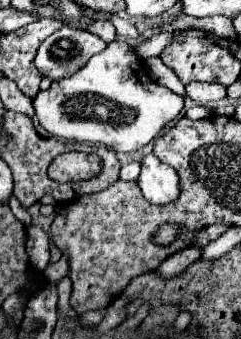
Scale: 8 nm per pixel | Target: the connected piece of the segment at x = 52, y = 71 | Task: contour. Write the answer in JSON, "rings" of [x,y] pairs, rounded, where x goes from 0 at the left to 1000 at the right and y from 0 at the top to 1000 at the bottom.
{"rings":[[[257,80],[166,127],[149,156],[158,209],[207,239],[299,227],[365,174],[440,145],[440,127],[340,86]]]}

